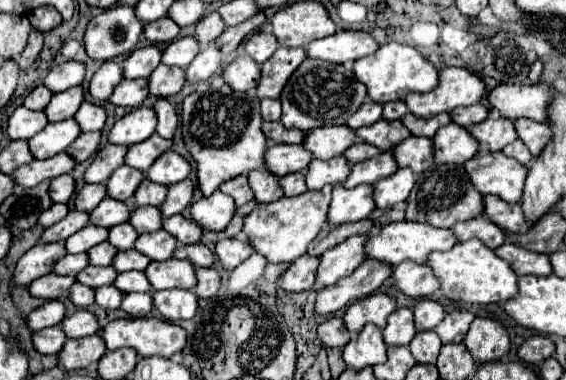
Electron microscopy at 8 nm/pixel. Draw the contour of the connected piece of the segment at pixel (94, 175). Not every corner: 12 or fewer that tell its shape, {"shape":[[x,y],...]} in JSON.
{"shape":[[104,145],[84,173],[86,183],[104,183],[124,165],[128,147]]}

